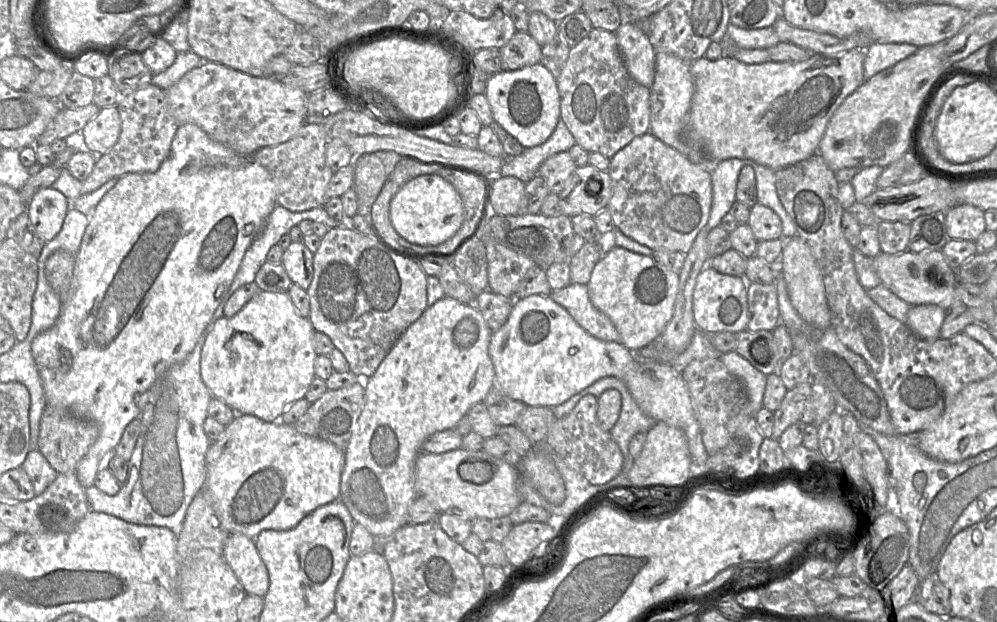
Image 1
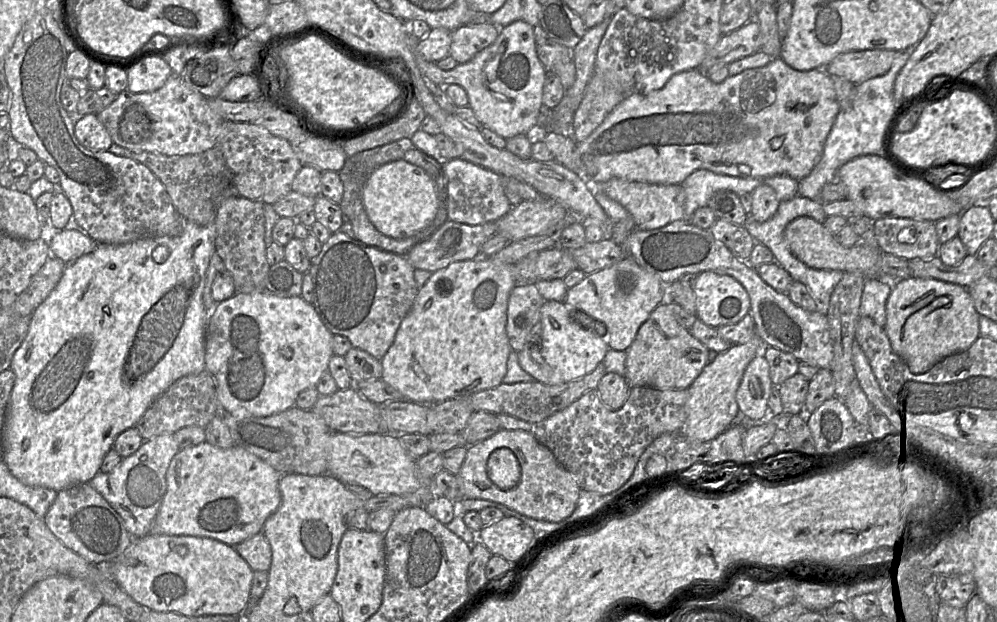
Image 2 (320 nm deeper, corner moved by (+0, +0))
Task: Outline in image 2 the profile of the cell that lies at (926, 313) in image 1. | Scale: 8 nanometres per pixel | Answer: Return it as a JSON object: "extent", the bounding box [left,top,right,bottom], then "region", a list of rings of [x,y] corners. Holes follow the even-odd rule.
{"extent":[885,278,980,374],"region":[[[932,278],[897,281],[886,302],[885,332],[892,349],[914,374],[930,371],[941,360],[963,352],[980,337],[979,314],[967,288]]]}

